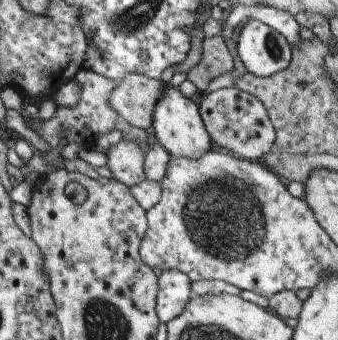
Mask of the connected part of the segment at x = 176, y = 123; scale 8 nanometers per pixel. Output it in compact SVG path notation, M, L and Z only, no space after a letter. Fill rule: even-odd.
M163 84L164 90L160 100L157 100L152 113L152 128L149 131L151 139L160 143L171 157L186 157L196 159L210 150L209 134L200 118L197 105L190 99L184 98L177 89L169 84Z

